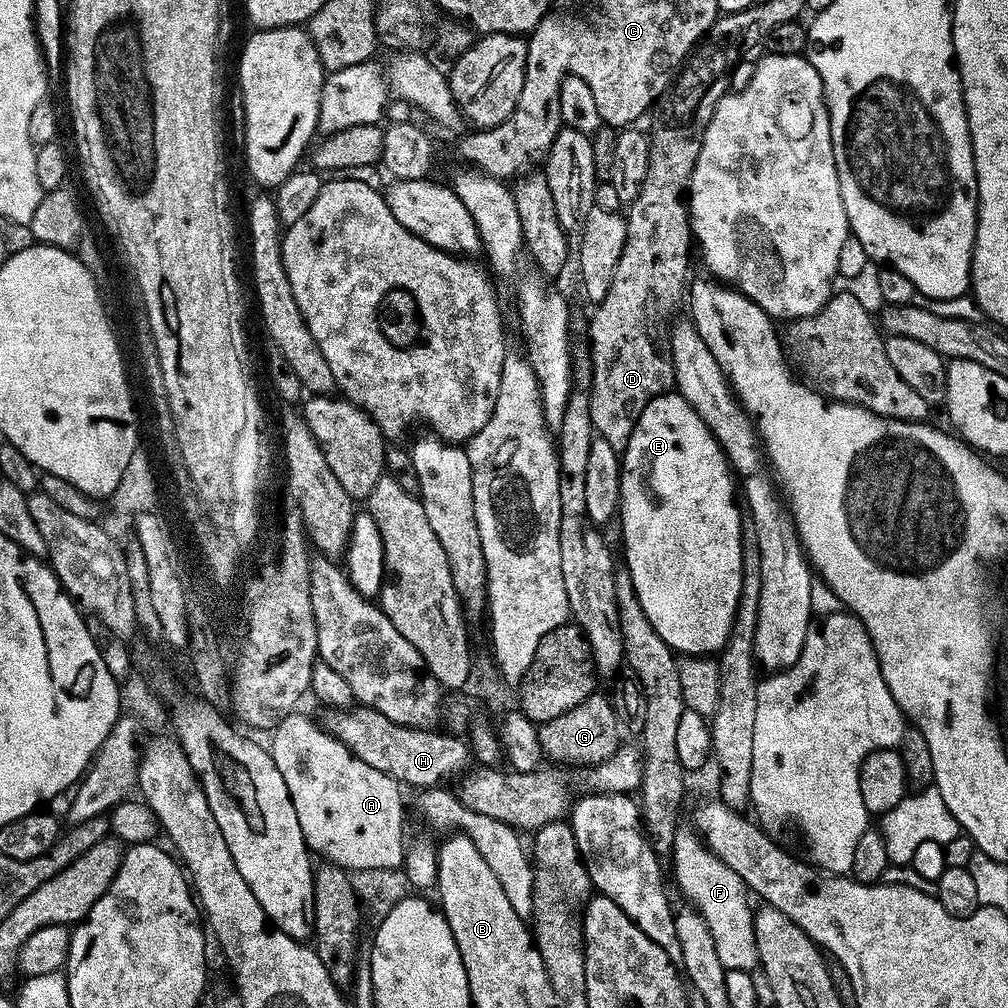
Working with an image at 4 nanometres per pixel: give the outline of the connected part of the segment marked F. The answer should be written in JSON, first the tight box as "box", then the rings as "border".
{"box":[670,831,760,973],"border":[[[677,831],[676,844],[673,846],[670,859],[676,863],[676,880],[684,891],[685,901],[700,913],[700,917],[710,926],[714,934],[714,946],[722,966],[728,972],[744,971],[755,973],[760,968],[760,955],[756,945],[756,925],[754,908],[748,905],[750,893],[748,887],[726,864],[708,849],[707,844],[695,831]]]}

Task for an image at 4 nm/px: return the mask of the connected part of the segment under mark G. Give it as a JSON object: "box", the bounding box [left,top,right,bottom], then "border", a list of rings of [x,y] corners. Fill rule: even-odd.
{"box":[540,694,622,766],"border":[[[597,694],[586,702],[582,702],[582,706],[574,706],[574,710],[570,710],[570,714],[562,714],[562,718],[554,718],[554,722],[543,725],[540,728],[540,746],[549,761],[558,760],[572,764],[595,766],[614,758],[614,754],[622,747],[620,734],[622,735],[622,727],[618,714],[615,712],[613,701],[607,695],[604,697],[603,694]]]}

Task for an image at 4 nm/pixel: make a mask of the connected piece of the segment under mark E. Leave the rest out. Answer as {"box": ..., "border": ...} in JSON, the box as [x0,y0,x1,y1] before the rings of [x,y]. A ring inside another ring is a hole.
{"box":[618,394,746,658],"border":[[[665,394],[654,398],[654,402],[650,402],[650,406],[646,406],[646,410],[642,414],[642,418],[638,418],[634,434],[628,443],[628,449],[622,454],[622,467],[624,473],[620,481],[622,482],[622,498],[620,499],[620,510],[618,513],[618,524],[624,527],[624,552],[628,555],[626,567],[630,570],[630,574],[634,578],[634,590],[638,590],[638,602],[642,602],[642,610],[646,610],[646,618],[650,618],[650,626],[654,626],[654,630],[658,630],[658,638],[662,638],[662,642],[666,642],[666,646],[670,646],[672,651],[684,658],[712,658],[724,651],[724,647],[728,645],[728,639],[732,637],[732,627],[736,625],[736,611],[740,608],[740,599],[742,598],[742,586],[744,585],[744,541],[746,533],[744,533],[744,524],[746,528],[746,520],[740,517],[740,508],[736,505],[736,492],[738,496],[738,484],[734,479],[732,466],[728,462],[728,457],[724,455],[724,449],[720,447],[718,441],[714,438],[714,434],[706,426],[706,422],[702,422],[702,418],[698,418],[698,410],[694,410],[694,406],[690,406],[690,402],[686,402],[686,398],[682,398],[679,394]]]}

